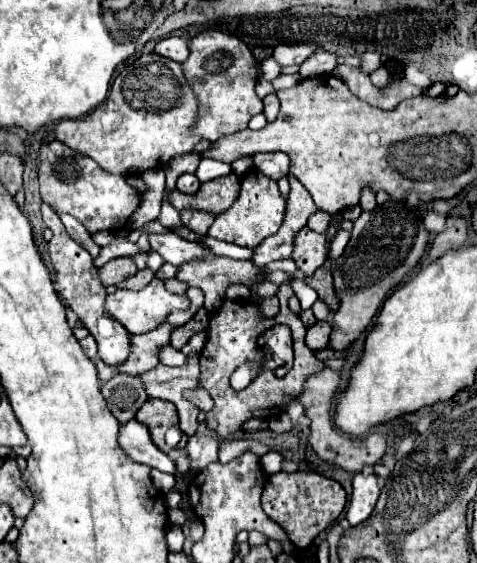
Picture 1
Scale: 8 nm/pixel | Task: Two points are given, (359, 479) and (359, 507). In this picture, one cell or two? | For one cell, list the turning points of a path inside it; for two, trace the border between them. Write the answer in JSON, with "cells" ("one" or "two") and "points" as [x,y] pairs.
{"cells":"one","points":[[358,492]]}

